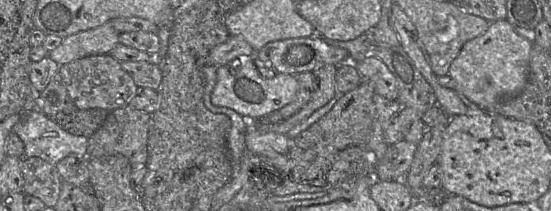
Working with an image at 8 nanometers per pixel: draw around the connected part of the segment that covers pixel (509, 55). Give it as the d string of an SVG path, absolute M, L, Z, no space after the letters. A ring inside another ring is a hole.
M506 19L491 22L485 33L464 44L451 63L448 74L455 82L455 90L482 110L519 95L528 82L532 46Z

